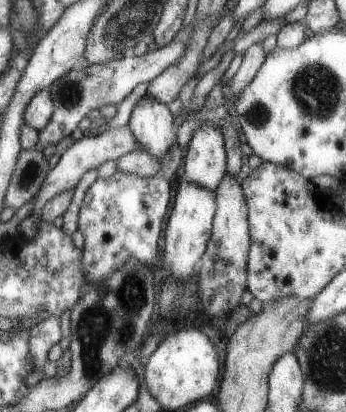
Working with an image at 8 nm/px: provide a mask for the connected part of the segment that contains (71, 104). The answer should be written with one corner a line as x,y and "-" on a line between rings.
192,24
176,34
172,42
166,46
157,47
153,52
145,52
141,56
125,55
106,64
87,64
86,68
75,67
61,79
50,85
55,111
47,126
39,131
39,141
35,148
40,152
49,145
59,145
63,137
69,137
83,117
87,117
93,109
101,109
105,105
117,105
139,82
151,81
159,75
171,62
174,62
185,49

